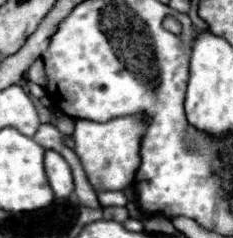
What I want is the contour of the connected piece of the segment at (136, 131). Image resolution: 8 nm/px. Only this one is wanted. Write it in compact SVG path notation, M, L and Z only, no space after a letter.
M129 115L129 117L117 117L105 123L77 119L75 121L75 153L79 155L83 169L87 173L89 183L95 187L95 191L105 189L125 189L133 183L135 173L141 165L141 139L145 135L147 123L145 115Z

